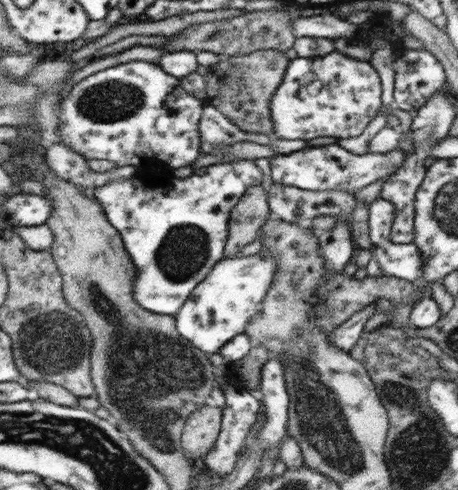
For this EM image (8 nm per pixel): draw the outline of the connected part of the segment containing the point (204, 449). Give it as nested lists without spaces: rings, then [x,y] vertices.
[[[204,405],[194,410],[185,422],[181,440],[184,455],[201,460],[214,447],[221,429],[222,409]]]

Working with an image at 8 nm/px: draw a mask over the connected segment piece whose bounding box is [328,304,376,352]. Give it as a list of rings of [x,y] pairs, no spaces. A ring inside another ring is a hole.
[[[376,304],[366,306],[361,312],[355,313],[347,321],[344,321],[337,329],[330,333],[328,340],[338,346],[340,350],[350,351],[354,348],[354,344],[358,342],[358,338],[364,332],[364,326],[367,320],[372,317],[375,312]]]

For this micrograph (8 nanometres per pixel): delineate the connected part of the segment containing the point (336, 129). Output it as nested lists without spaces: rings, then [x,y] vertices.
[[[335,50],[324,56],[296,57],[290,60],[280,86],[270,101],[273,138],[280,140],[312,140],[333,136],[337,140],[360,136],[382,108],[382,84],[378,72],[369,61],[354,59]]]

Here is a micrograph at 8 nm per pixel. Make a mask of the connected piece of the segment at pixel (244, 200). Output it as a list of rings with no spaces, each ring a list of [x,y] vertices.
[[[261,185],[251,188],[234,206],[229,219],[229,236],[224,249],[224,257],[234,257],[244,246],[259,238],[259,231],[271,215],[267,192]]]

